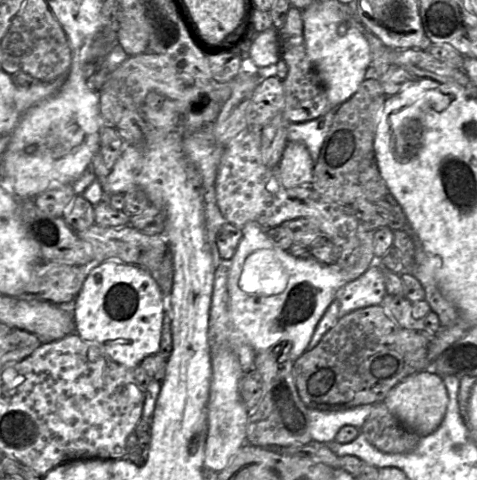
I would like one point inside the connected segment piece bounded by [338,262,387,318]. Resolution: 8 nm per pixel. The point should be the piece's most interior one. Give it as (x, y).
(369, 289)

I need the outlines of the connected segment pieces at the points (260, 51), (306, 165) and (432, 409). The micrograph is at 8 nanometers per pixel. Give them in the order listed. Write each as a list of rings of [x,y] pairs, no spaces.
[[[271,27],[257,33],[251,44],[249,58],[258,68],[275,66],[281,60],[279,30]]]
[[[288,142],[277,167],[285,188],[307,187],[313,177],[314,161],[302,143]]]
[[[423,370],[400,382],[383,402],[401,425],[423,437],[433,433],[441,425],[448,401],[449,395],[443,377],[431,370]]]

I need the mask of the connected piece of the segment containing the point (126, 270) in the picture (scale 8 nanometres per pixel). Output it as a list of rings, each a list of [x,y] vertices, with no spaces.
[[[104,261],[96,263],[93,265],[92,269],[86,276],[82,284],[82,287],[74,300],[74,311],[73,311],[74,332],[76,332],[81,339],[89,343],[96,343],[97,345],[102,347],[107,353],[107,355],[114,362],[132,370],[133,368],[138,366],[144,358],[146,358],[149,355],[156,354],[158,352],[160,346],[163,316],[167,302],[168,302],[168,297],[164,296],[158,282],[146,269],[139,267],[138,265],[135,264],[124,263],[123,261]]]

